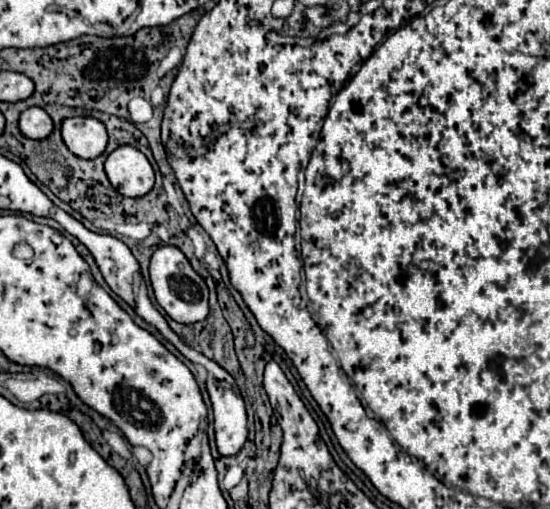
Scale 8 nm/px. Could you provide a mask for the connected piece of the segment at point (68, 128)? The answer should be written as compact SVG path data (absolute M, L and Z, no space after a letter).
M91 116L67 118L61 126L67 148L79 158L97 158L107 148L107 130L103 122Z

